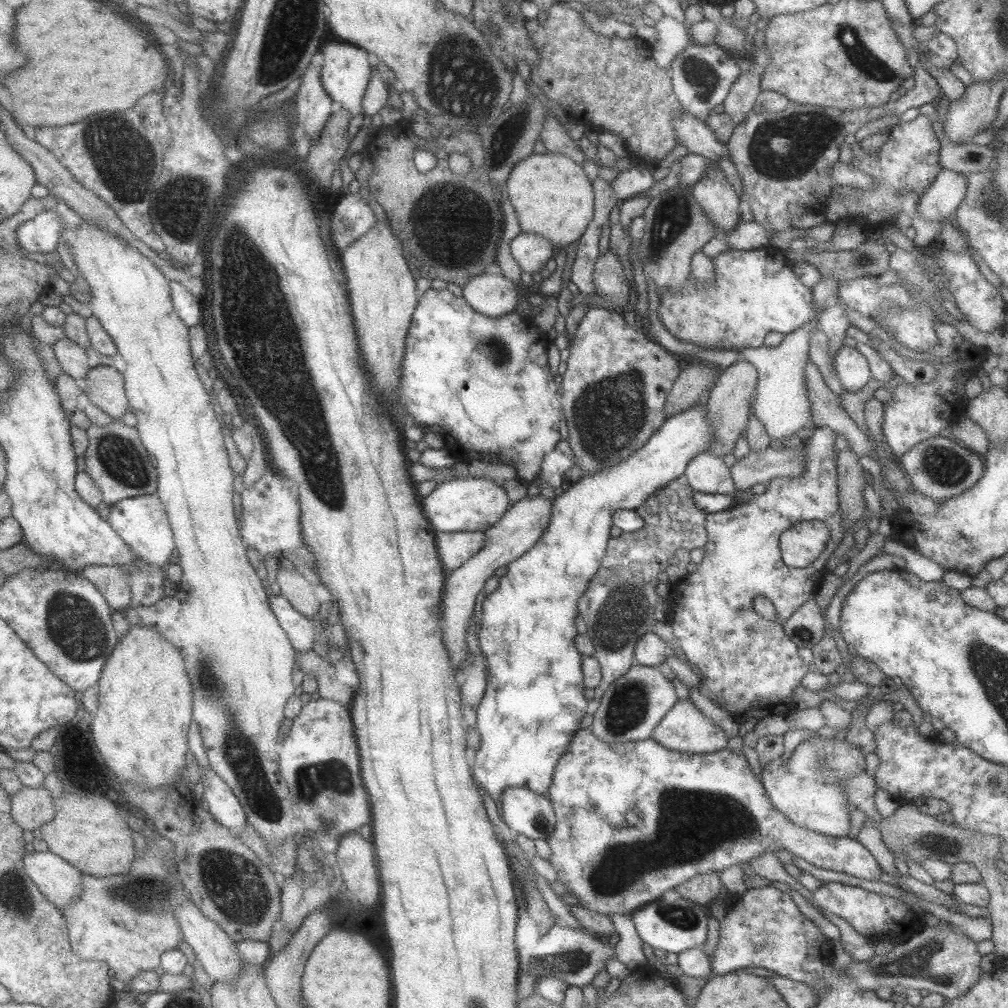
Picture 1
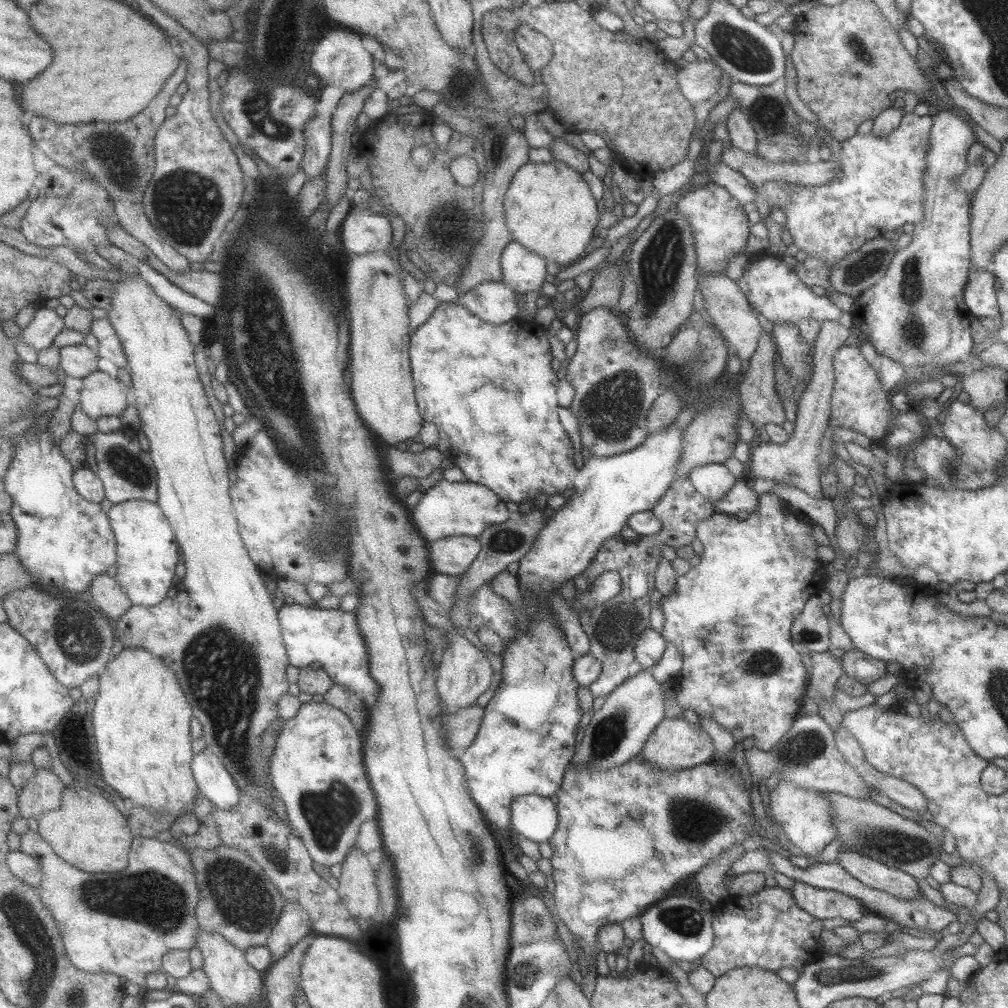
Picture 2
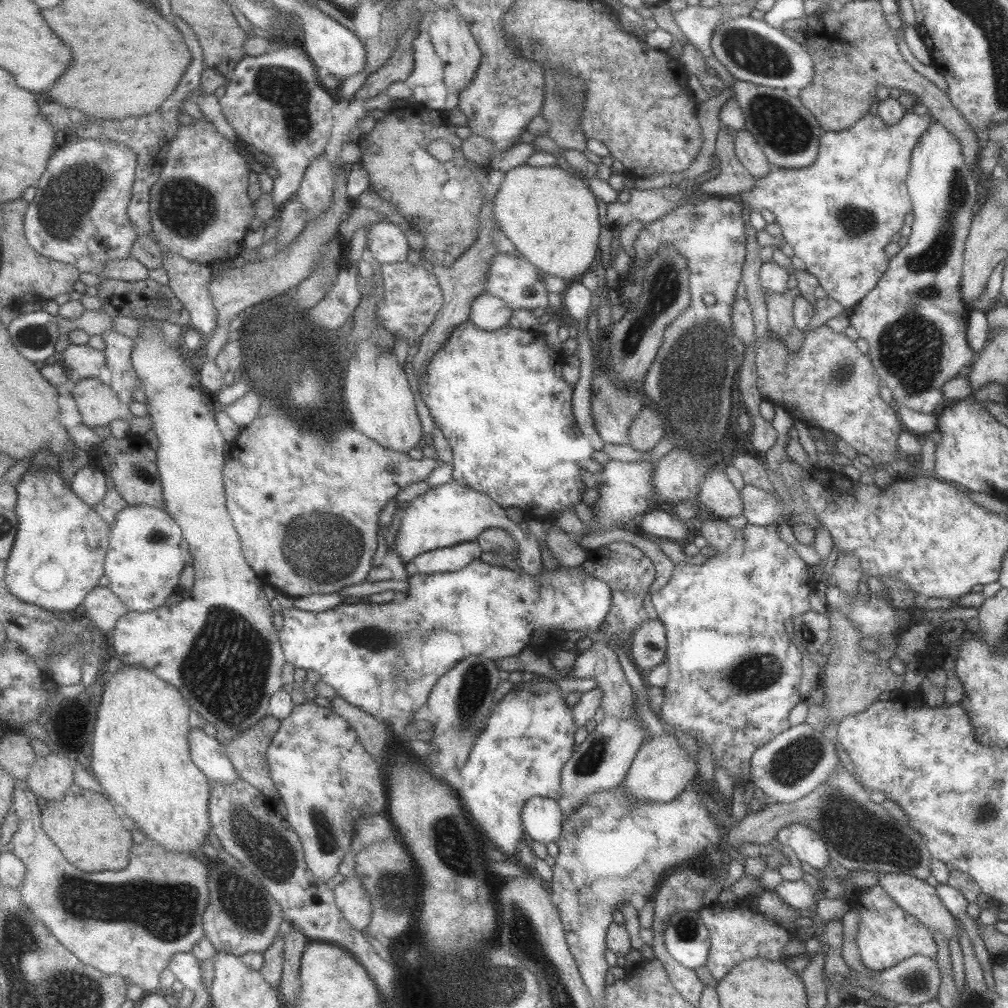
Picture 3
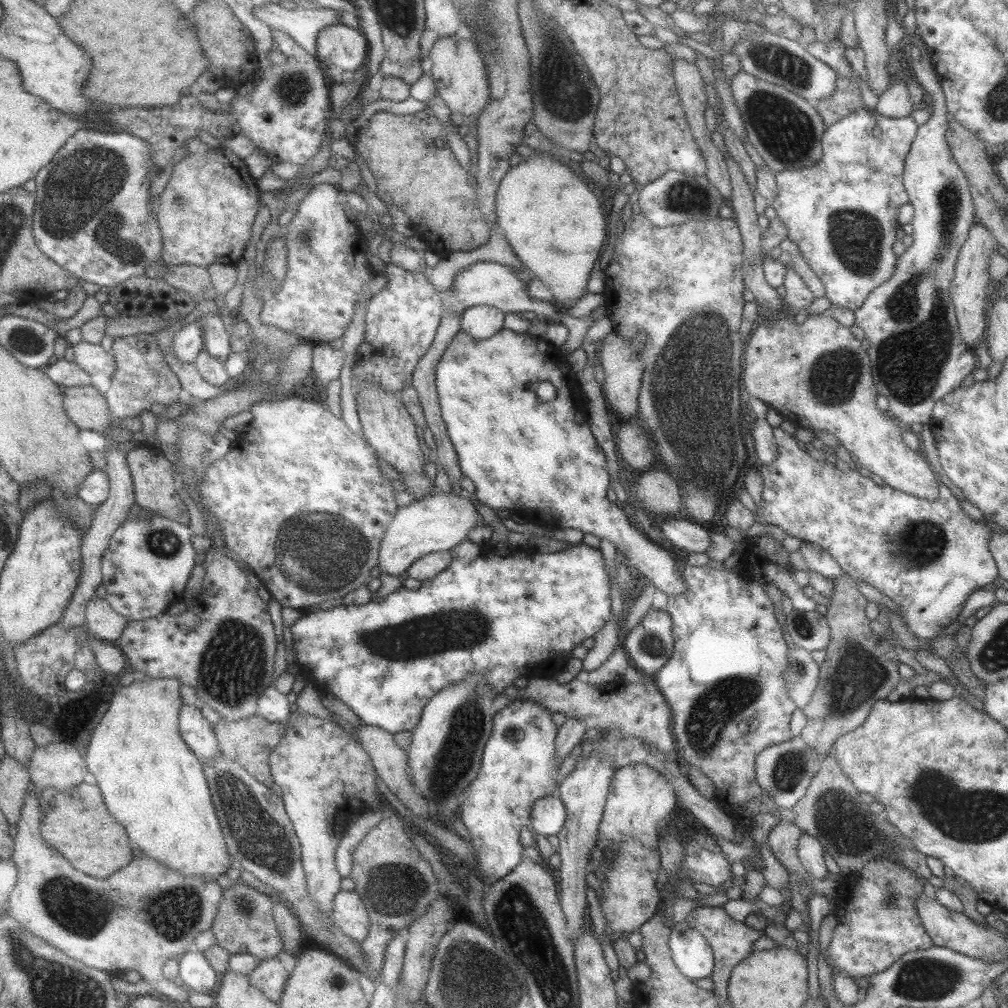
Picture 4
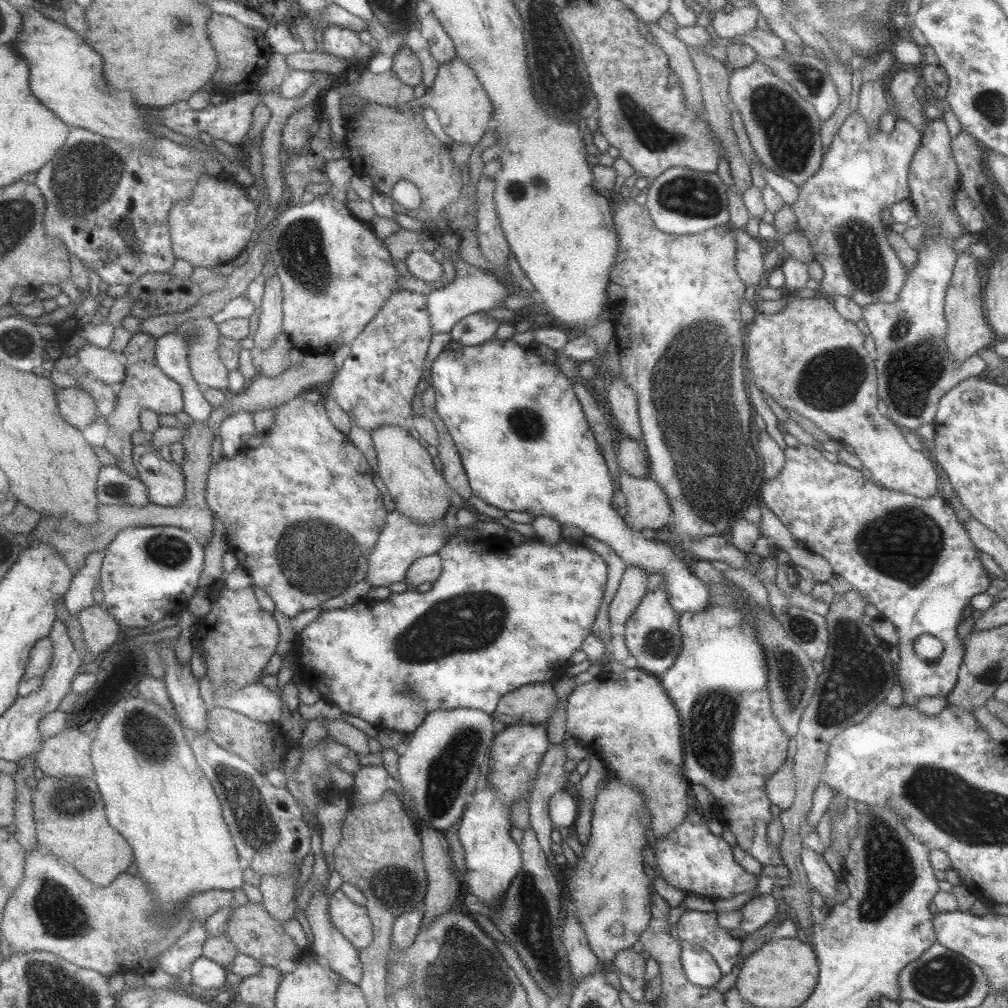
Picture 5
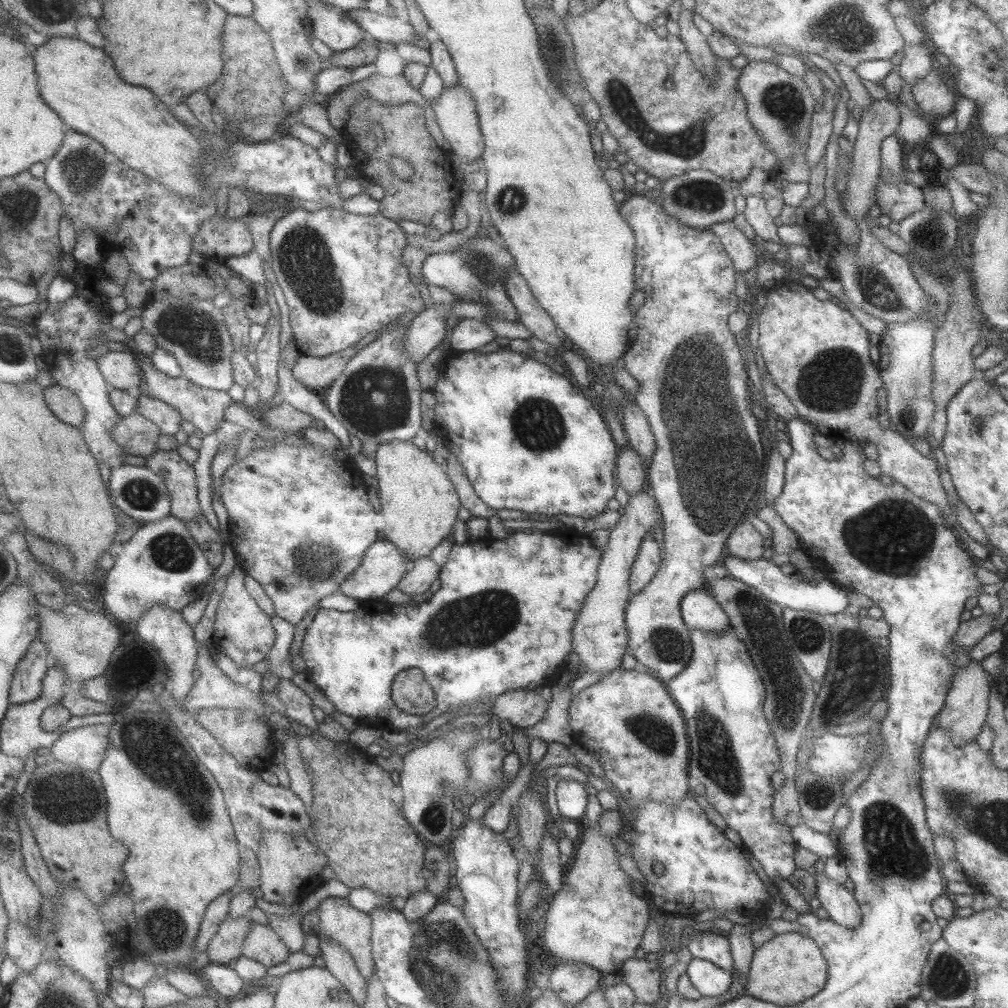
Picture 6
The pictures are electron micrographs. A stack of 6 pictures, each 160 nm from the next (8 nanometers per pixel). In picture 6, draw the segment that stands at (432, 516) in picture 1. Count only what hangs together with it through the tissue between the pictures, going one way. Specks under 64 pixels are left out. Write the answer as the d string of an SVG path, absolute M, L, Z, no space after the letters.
M379 538L364 552L359 566L339 585L339 592L358 602L382 600L390 590L396 588L409 567L408 556L387 539Z

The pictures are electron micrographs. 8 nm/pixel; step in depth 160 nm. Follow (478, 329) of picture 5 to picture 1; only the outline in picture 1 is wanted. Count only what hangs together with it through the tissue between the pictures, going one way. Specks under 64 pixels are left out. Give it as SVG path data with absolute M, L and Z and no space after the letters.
M476 274L463 286L461 296L479 314L498 317L514 312L518 302L519 290L500 274Z

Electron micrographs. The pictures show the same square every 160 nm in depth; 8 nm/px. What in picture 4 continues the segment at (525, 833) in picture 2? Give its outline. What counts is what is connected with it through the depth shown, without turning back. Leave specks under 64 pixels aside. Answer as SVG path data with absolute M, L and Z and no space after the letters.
M556 794L545 795L535 800L530 814L529 829L537 836L557 835L565 822L565 806Z

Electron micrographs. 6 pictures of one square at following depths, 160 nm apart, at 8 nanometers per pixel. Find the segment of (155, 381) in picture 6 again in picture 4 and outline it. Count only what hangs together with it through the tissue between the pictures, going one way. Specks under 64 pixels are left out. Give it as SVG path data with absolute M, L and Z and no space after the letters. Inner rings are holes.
M154 334L114 336L110 352L115 360L115 372L110 377L109 389L103 395L110 413L110 426L120 427L121 419L138 416L139 413L149 410L153 404L178 404L180 382L165 365L165 359L157 349ZM109 450L105 460L107 460L107 466L105 466L105 475L107 475L108 481L108 495L107 498L101 504L95 506L92 515L90 516L90 525L84 532L81 543L81 572L78 578L77 586L73 591L69 605L65 607L61 618L61 626L66 629L83 627L84 614L86 610L86 603L88 600L95 596L95 589L101 585L102 574L100 571L100 562L102 554L108 547L110 536L115 532L115 529L126 519L130 511L130 506L134 503L133 483L131 479L131 473L127 469L127 463L125 463L125 453L117 452L117 450Z

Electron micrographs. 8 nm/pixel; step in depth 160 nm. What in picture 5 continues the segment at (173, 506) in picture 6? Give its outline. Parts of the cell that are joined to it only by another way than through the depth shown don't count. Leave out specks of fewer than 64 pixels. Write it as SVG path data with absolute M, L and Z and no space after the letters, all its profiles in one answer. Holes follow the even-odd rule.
M132 445L132 462L137 472L137 478L146 488L148 502L151 504L172 507L177 506L185 492L183 472L181 465L175 462L165 462L155 449L149 445ZM143 454L157 456L159 470L155 468L143 468L139 462Z

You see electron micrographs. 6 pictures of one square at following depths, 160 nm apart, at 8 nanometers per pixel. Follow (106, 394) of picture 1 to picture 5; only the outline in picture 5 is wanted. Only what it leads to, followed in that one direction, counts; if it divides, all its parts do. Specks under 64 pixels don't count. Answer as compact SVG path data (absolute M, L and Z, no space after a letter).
M55 388L58 402L58 412L62 419L77 430L83 431L97 418L93 398L82 389Z

